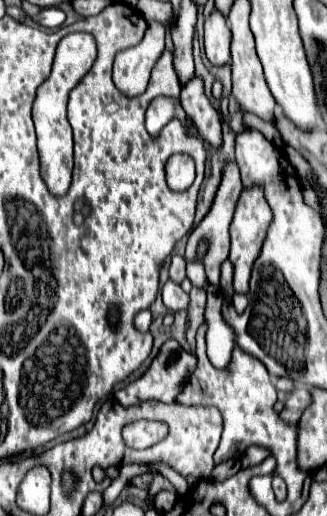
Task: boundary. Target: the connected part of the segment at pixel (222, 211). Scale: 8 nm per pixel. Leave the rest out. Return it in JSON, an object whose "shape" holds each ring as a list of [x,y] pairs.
{"shape":[[[227,163],[225,169],[223,169],[223,181],[219,185],[219,191],[217,191],[217,197],[213,201],[213,207],[211,211],[205,215],[205,219],[191,231],[187,241],[187,261],[193,261],[195,259],[195,251],[197,251],[197,243],[207,237],[211,241],[209,245],[209,251],[205,255],[205,271],[207,271],[207,281],[211,285],[219,285],[219,275],[221,275],[221,265],[223,261],[229,257],[229,225],[231,225],[231,217],[233,217],[233,211],[235,211],[235,205],[237,205],[237,199],[241,197],[241,191],[243,191],[243,181],[239,177],[239,169],[235,167],[235,163]]]}

